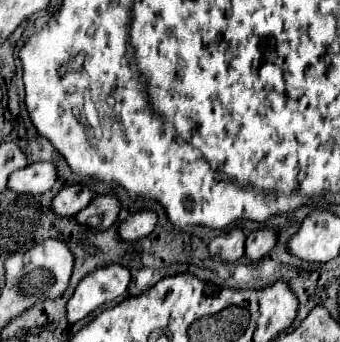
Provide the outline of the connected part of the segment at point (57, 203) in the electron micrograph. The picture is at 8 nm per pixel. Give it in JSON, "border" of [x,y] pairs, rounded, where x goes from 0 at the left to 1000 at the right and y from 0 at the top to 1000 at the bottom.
{"border":[[[185,544],[179,561],[156,579],[156,626],[174,637],[215,637],[262,596],[268,573],[274,561],[256,544]]]}

